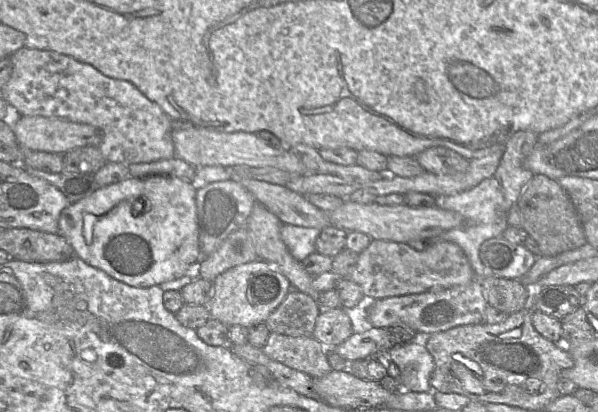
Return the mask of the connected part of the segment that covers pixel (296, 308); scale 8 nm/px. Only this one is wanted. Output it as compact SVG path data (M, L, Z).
M291 289L265 323L271 332L289 336L313 336L320 311L320 306L311 296Z

